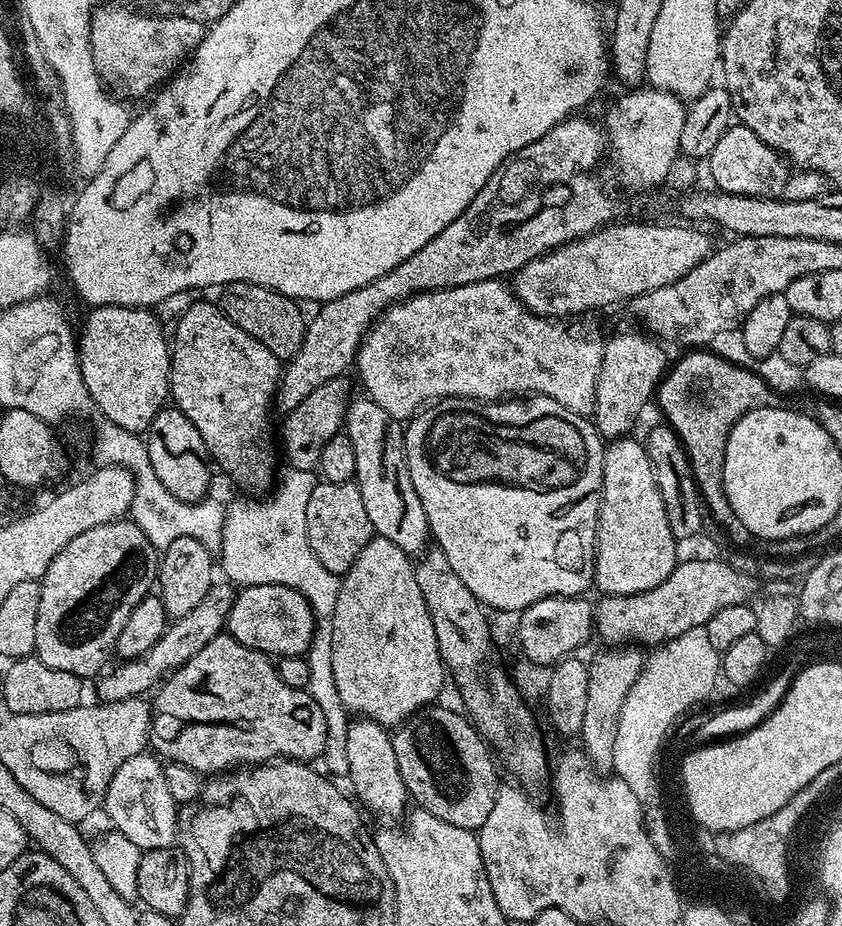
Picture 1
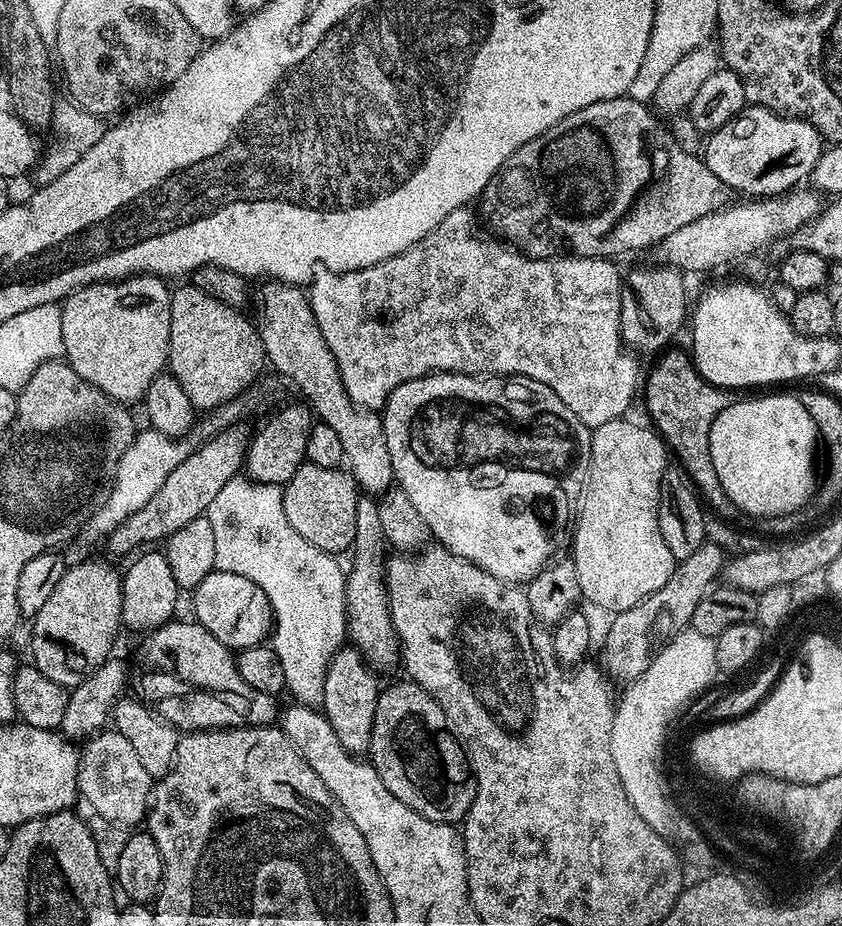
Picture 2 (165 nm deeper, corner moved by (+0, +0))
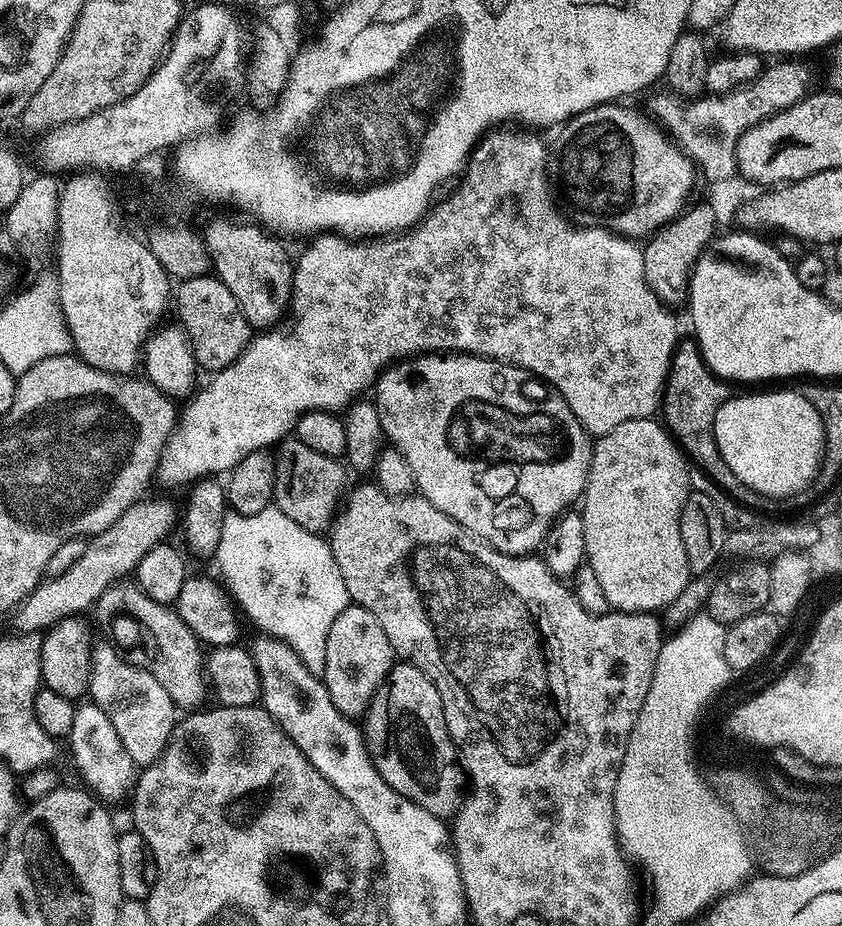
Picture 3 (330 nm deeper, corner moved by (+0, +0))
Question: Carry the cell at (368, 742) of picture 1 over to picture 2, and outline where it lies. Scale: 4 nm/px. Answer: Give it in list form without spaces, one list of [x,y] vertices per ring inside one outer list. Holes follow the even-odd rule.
[[[351,646],[341,647],[326,670],[322,711],[330,726],[334,726],[338,742],[342,742],[344,749],[353,754],[367,753],[374,726],[374,710],[378,706],[382,691],[381,685],[376,685],[371,671],[373,672],[373,669],[364,657]]]

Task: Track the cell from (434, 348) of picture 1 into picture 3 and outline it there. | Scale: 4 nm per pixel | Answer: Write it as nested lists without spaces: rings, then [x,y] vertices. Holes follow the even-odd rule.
[[[494,130],[485,135],[468,157],[466,171],[459,181],[461,184],[457,186],[456,193],[446,197],[440,205],[437,203],[419,224],[399,234],[392,234],[387,238],[368,238],[363,242],[353,242],[351,239],[335,234],[317,235],[311,241],[313,244],[301,254],[300,260],[298,256],[292,270],[292,302],[290,305],[292,328],[286,329],[285,332],[264,330],[253,335],[244,353],[233,364],[215,373],[209,379],[212,381],[204,389],[201,387],[183,405],[178,416],[178,423],[172,429],[172,436],[169,437],[160,454],[155,479],[176,488],[179,484],[188,486],[197,480],[227,474],[234,466],[238,466],[238,462],[242,462],[242,458],[246,458],[246,454],[271,449],[285,438],[291,437],[298,418],[302,418],[302,414],[307,412],[343,413],[353,401],[365,395],[363,392],[367,388],[369,391],[375,385],[385,368],[390,368],[401,360],[425,354],[482,356],[486,360],[498,360],[502,364],[514,364],[518,368],[525,368],[533,376],[547,382],[559,392],[560,397],[565,400],[578,418],[580,425],[592,438],[606,435],[610,430],[614,430],[614,426],[622,426],[622,422],[627,420],[647,420],[655,417],[662,400],[662,389],[672,361],[672,351],[678,343],[676,320],[668,313],[671,311],[657,300],[644,281],[644,253],[639,243],[623,236],[617,236],[616,233],[608,232],[605,228],[579,227],[569,222],[563,215],[560,217],[556,213],[548,198],[548,182],[544,178],[546,144],[545,141],[543,144],[536,136],[539,135],[528,130]]]

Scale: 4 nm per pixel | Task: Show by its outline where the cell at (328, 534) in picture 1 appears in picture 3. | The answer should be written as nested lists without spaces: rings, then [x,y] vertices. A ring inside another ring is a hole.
[[[295,438],[285,439],[279,445],[275,457],[276,481],[272,495],[274,507],[306,530],[317,534],[327,533],[346,496],[344,483],[347,482],[349,473],[345,465],[340,460],[310,450],[310,446],[302,446],[302,442]]]

